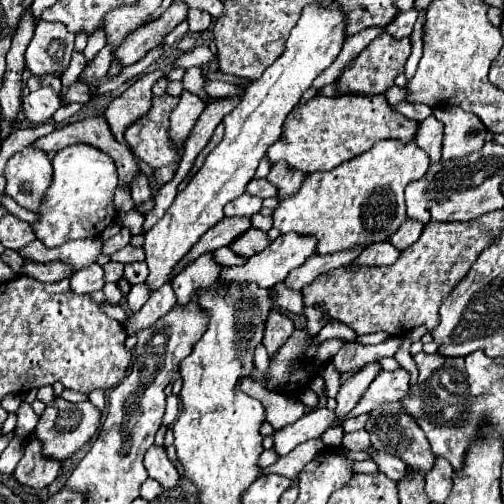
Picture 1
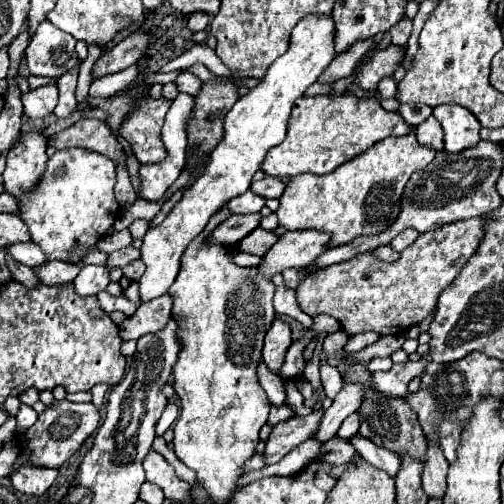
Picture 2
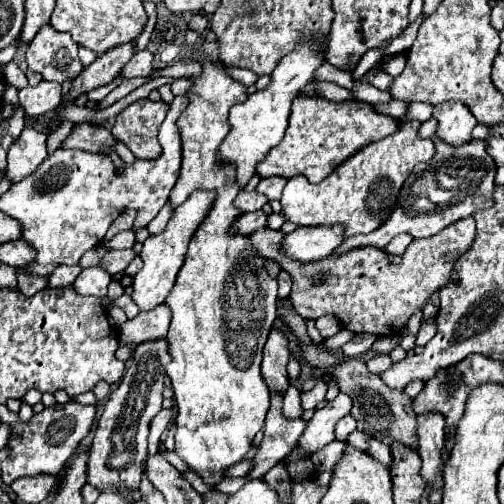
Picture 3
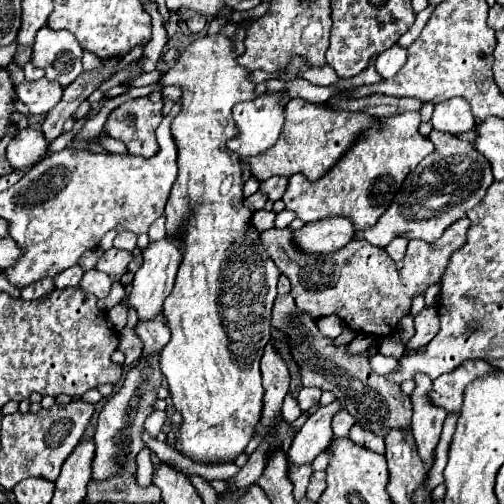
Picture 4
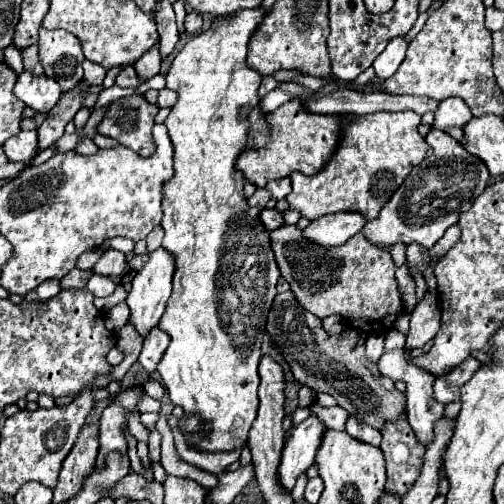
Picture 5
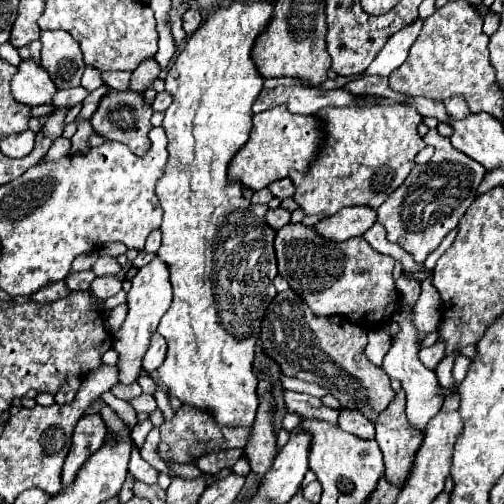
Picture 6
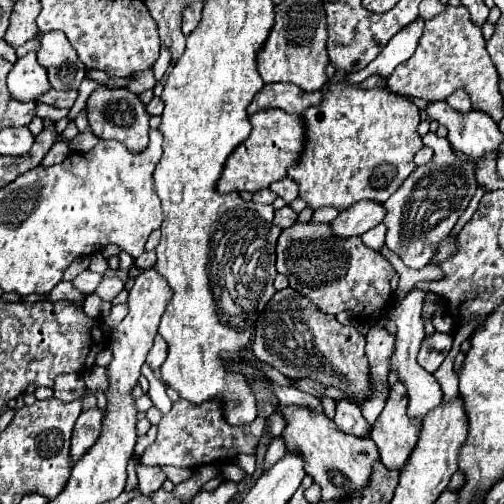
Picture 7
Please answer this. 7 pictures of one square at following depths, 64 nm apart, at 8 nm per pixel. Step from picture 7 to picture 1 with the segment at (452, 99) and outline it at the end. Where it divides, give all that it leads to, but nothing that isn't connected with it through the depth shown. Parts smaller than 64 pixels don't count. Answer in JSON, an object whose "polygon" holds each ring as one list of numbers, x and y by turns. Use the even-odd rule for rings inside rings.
{"polygon":[[446,106,436,108,434,116,444,124,442,160,464,158,484,146,486,128,480,124,480,118,476,114,456,106]]}

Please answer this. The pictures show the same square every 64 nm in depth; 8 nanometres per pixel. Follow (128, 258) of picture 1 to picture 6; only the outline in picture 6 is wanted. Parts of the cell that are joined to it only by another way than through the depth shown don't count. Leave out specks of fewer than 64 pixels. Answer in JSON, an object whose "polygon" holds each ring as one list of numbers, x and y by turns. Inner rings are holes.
{"polygon":[[104,254,104,256,100,256,96,260,96,264,92,266,92,270,94,270,96,276,108,276,108,274,116,276,116,274,122,272,122,266,120,266,120,262,118,262,116,256,106,256]]}

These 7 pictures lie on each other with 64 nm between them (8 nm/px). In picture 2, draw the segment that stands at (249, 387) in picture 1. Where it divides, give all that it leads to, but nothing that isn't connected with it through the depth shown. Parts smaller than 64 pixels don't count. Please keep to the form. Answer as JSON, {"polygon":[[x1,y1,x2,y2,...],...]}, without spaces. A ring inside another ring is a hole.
{"polygon":[[286,402,280,404,280,406,270,404,270,420,268,420,268,424,270,424,270,426,276,426,276,424,280,424,280,422,290,420,292,416,294,416,294,410,292,410]]}

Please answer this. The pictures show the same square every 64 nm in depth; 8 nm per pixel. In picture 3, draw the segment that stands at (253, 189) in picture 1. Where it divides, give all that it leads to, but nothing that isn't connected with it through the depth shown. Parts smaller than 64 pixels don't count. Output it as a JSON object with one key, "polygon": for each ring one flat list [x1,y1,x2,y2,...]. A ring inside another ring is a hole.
{"polygon":[[262,178,260,184,256,186,256,192,264,194,268,200,280,200,280,194,282,194,282,188,286,184,286,178]]}

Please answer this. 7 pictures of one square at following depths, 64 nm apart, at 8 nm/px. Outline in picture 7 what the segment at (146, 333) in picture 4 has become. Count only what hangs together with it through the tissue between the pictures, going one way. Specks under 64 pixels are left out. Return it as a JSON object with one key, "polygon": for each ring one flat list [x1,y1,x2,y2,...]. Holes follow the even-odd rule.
{"polygon":[[160,336,154,338,154,346,152,350,148,352,148,358,146,358,146,364,152,368,152,370,158,370,162,366,162,362,166,360,166,344]]}

